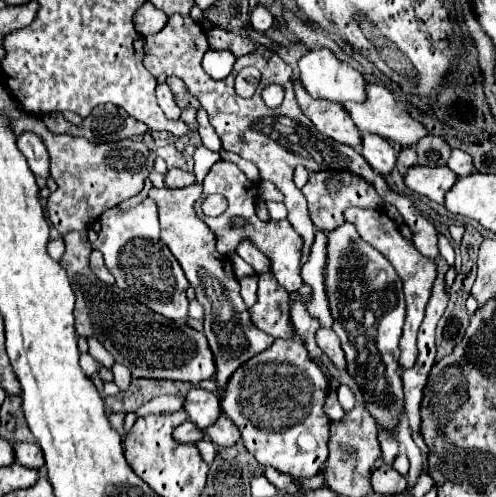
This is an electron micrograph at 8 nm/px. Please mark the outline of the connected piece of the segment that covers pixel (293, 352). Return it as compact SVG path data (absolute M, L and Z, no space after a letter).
M299 336L289 340L275 340L271 348L245 362L229 380L225 396L221 400L223 412L239 426L245 448L255 456L261 466L273 466L293 478L315 476L327 460L329 440L329 418L323 412L323 402L329 392L329 382L321 368L309 360L305 344Z

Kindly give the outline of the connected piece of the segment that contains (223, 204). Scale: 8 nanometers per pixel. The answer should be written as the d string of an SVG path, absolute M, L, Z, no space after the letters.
M211 194L203 200L203 212L205 216L219 216L227 208L227 200L221 194Z

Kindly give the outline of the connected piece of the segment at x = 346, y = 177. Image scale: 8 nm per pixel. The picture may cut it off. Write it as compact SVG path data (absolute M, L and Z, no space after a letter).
M311 172L309 174L309 182L303 186L303 196L307 198L309 204L309 216L313 220L313 224L321 230L335 230L339 228L345 218L343 212L351 206L364 209L376 209L384 205L383 199L377 194L375 188L371 188L369 182L365 182L363 178L357 178L349 172Z

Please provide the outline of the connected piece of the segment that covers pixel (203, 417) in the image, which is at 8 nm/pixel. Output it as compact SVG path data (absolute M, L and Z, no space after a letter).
M191 388L185 404L183 404L187 416L191 422L195 422L201 430L205 430L207 426L211 426L217 418L219 418L219 398L203 388Z

